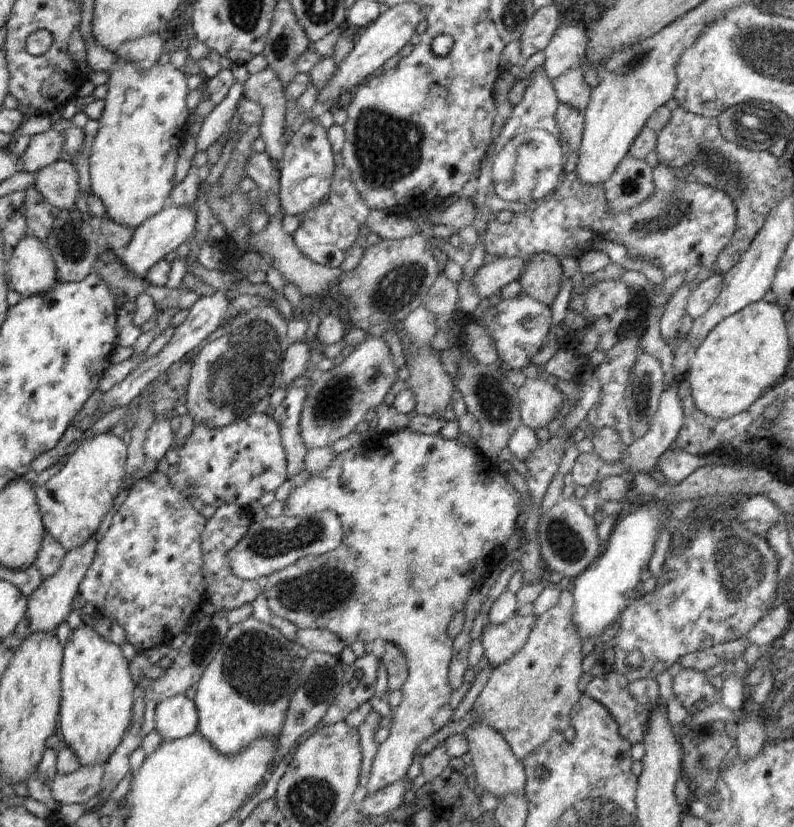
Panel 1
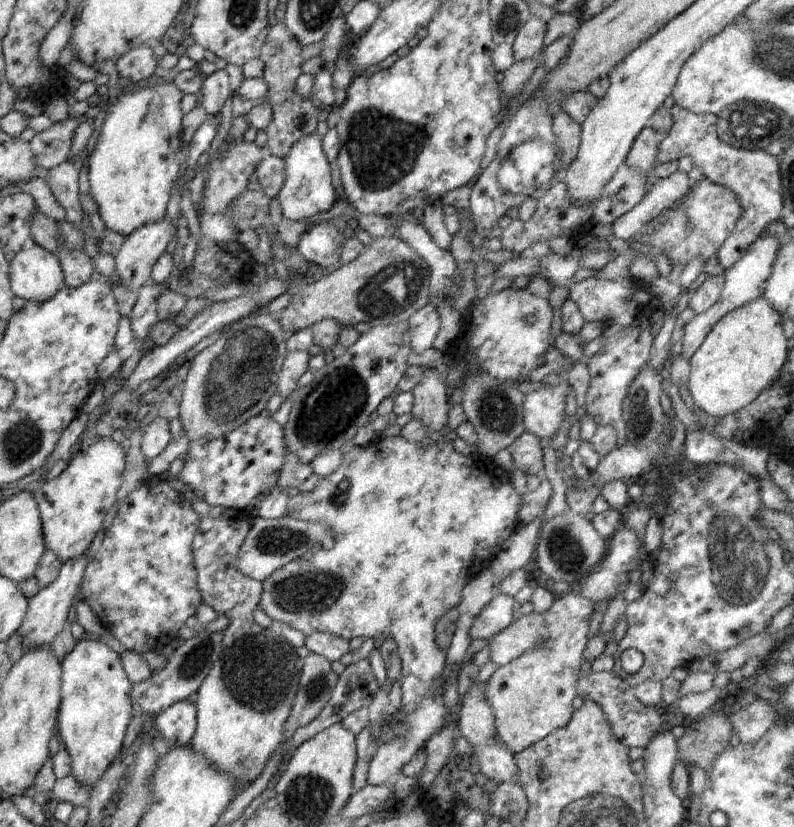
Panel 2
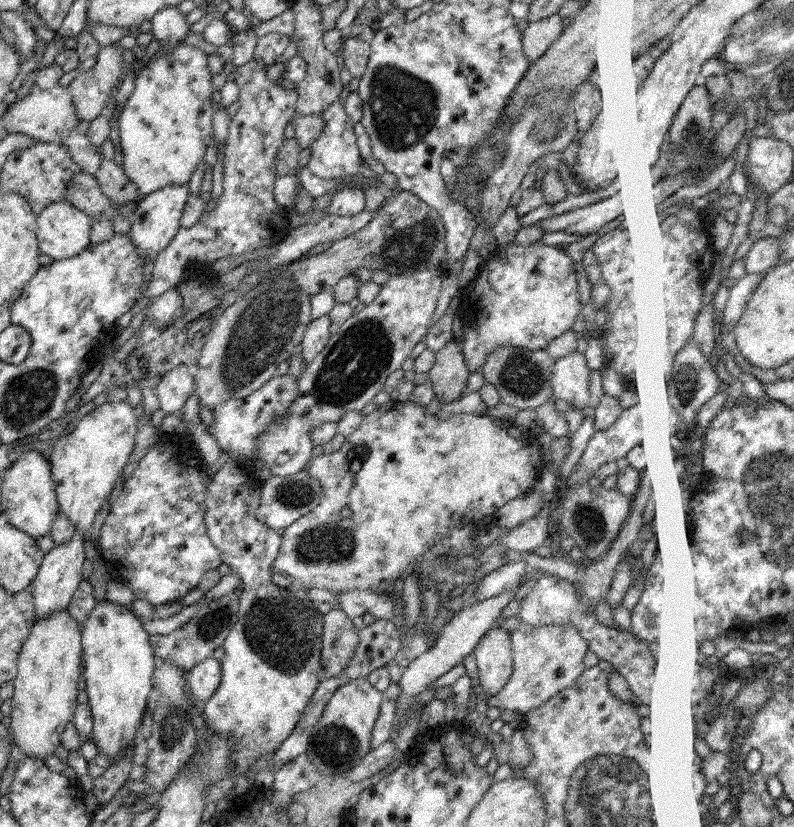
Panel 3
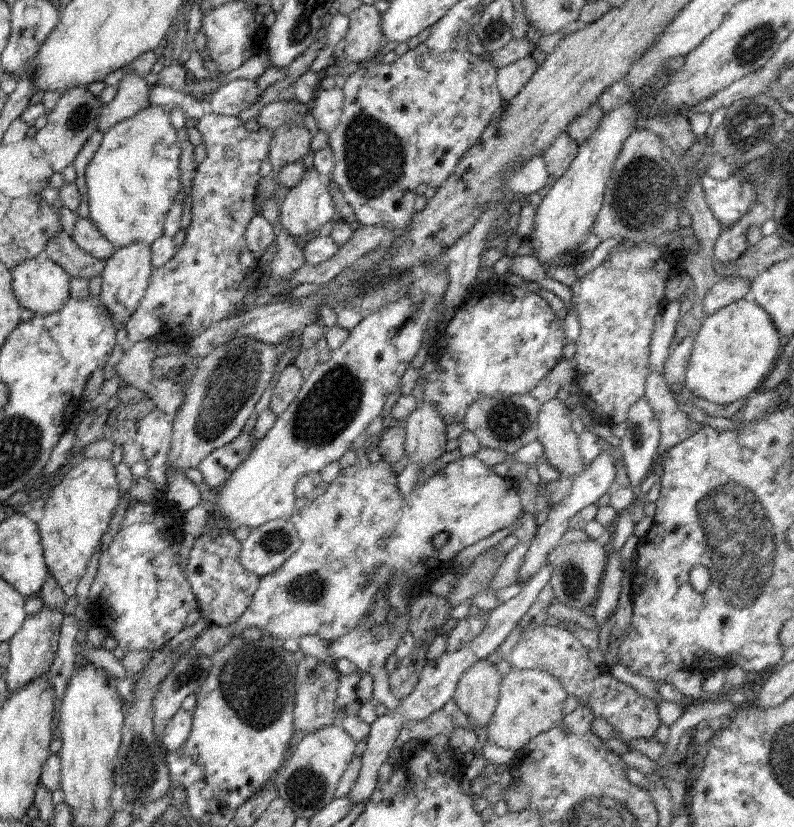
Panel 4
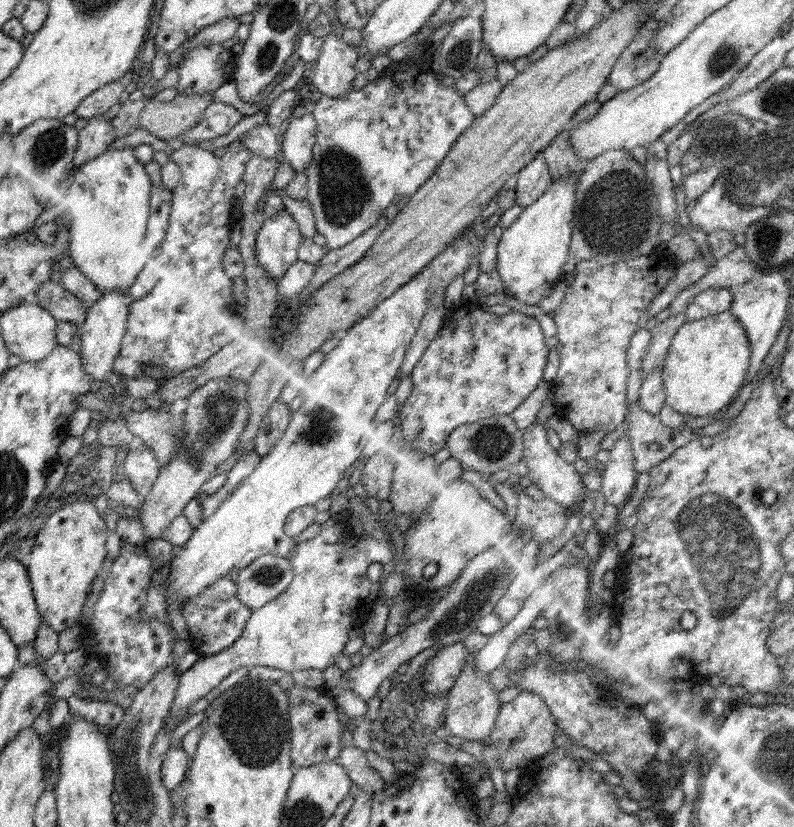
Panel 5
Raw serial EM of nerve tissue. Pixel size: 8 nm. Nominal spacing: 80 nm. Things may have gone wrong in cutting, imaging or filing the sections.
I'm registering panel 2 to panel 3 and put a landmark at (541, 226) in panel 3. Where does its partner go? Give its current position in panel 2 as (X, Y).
(520, 268)

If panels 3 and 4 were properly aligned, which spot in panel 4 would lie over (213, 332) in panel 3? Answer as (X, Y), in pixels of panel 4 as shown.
(189, 379)

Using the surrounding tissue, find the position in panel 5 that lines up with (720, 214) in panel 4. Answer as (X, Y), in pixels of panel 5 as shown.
(694, 228)

